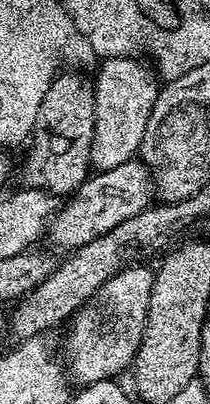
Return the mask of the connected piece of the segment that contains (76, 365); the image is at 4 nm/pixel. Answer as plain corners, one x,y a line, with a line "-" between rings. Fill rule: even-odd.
135,265
115,273
96,294
95,303
79,309
67,322
68,334
64,337
62,361
66,366
67,376
77,386
119,378
119,373
124,368
127,370
136,358
143,343
144,328
147,327
156,274
144,265

